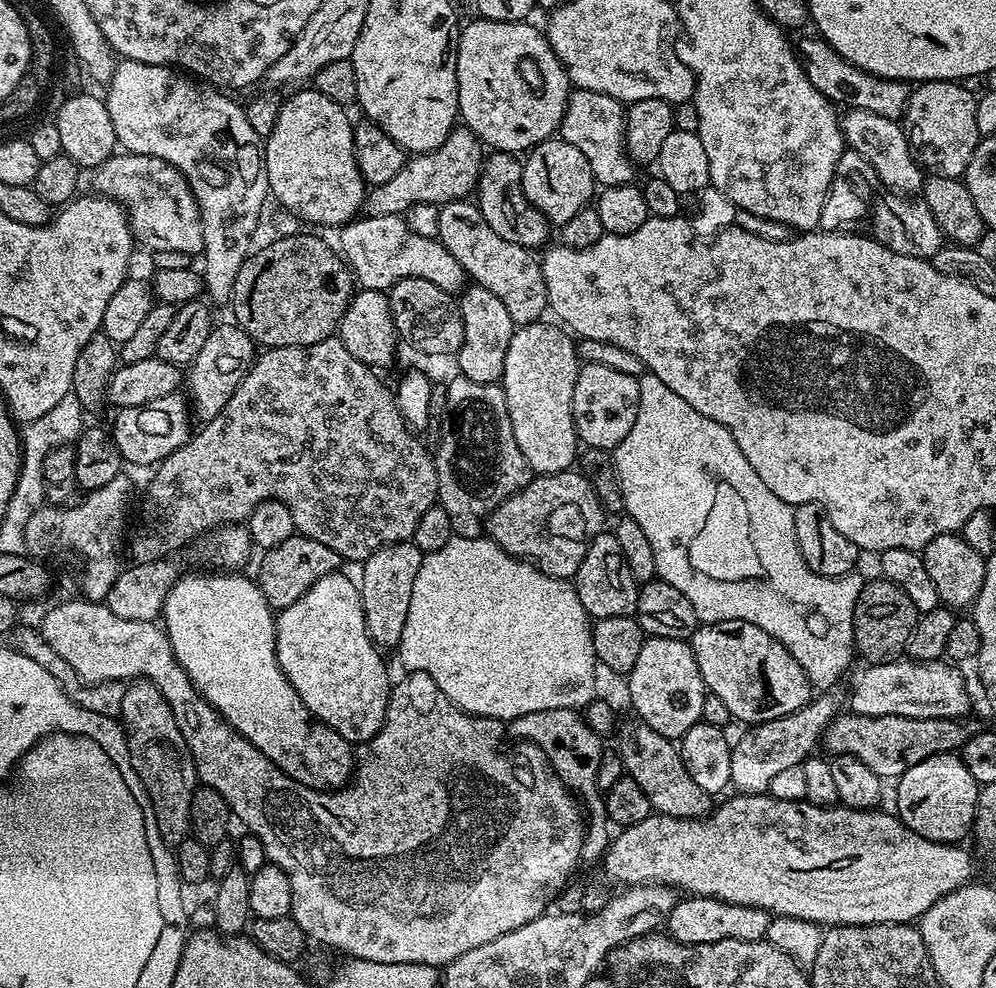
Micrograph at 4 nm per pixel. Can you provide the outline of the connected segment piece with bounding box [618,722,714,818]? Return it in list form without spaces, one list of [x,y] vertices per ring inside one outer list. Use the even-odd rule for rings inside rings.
[[[639,722],[622,728],[619,729],[618,751],[624,763],[624,771],[631,780],[638,782],[638,786],[642,786],[646,798],[650,798],[653,813],[674,818],[703,818],[712,811],[713,797],[702,790],[702,786],[696,785],[690,774],[686,774],[686,766],[673,741],[658,734],[658,730],[650,730],[650,726]]]

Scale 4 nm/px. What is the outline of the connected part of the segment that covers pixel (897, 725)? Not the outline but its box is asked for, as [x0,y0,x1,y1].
[826,714,977,778]

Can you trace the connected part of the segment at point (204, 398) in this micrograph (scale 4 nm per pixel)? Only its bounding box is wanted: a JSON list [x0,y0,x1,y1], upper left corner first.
[186,323,257,422]

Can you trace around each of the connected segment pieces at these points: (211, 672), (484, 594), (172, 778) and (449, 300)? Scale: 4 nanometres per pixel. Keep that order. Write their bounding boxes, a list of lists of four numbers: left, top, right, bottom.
[[162,570,354,792],[398,535,598,722],[120,679,198,846],[387,278,464,357]]

